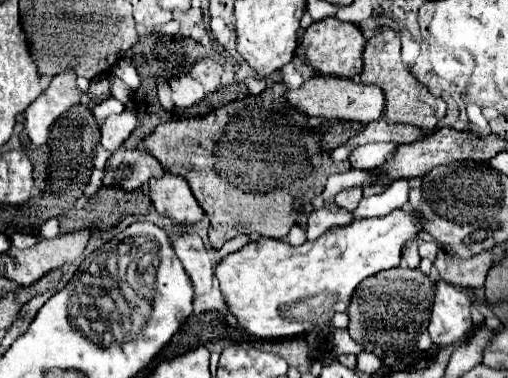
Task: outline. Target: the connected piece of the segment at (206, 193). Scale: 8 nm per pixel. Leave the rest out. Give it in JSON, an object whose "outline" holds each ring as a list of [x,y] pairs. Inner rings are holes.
{"outline":[[[275,82],[257,96],[229,102],[205,116],[163,122],[143,140],[143,146],[163,164],[165,172],[179,174],[189,182],[199,206],[211,220],[209,242],[213,248],[219,250],[227,240],[241,234],[241,224],[249,226],[249,230],[257,230],[261,236],[283,240],[289,236],[293,226],[307,230],[307,218],[313,212],[313,198],[325,190],[325,182],[331,174],[347,172],[351,166],[349,160],[333,162],[331,154],[323,150],[321,140],[315,138],[313,130],[299,128],[307,120],[307,114],[289,106],[283,82]],[[295,200],[301,202],[303,212],[295,212]]]}

